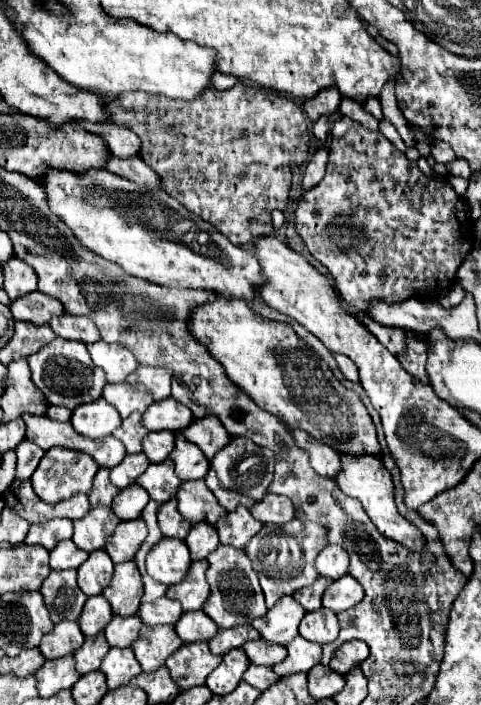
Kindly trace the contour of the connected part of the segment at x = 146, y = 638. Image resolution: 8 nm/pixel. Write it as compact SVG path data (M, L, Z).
M143 626L139 632L139 640L131 644L135 658L139 660L143 672L153 672L165 664L165 660L179 650L183 640L175 634L173 626Z

